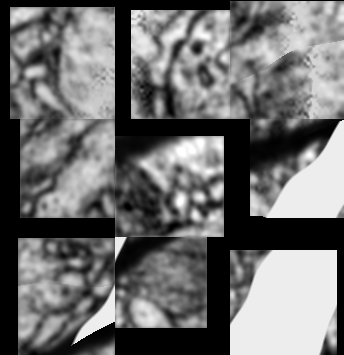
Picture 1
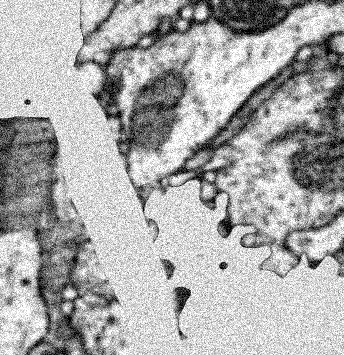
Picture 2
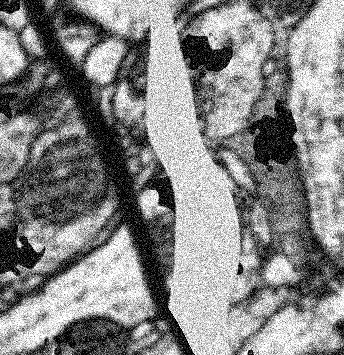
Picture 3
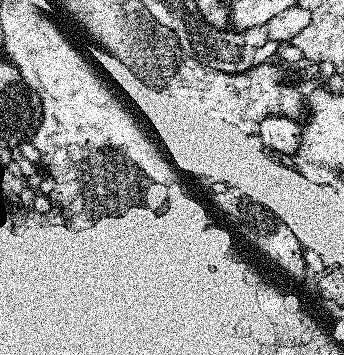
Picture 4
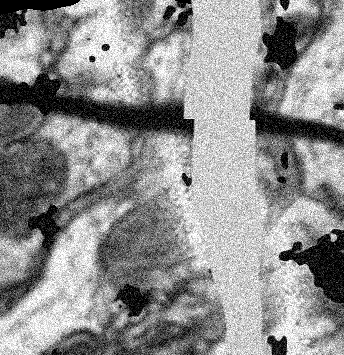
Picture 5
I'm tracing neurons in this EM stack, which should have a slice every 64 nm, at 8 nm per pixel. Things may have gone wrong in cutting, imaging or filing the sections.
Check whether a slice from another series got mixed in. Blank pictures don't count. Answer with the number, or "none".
none

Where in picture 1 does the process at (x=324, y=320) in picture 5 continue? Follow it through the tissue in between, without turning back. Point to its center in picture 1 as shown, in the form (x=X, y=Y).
(x=113, y=206)

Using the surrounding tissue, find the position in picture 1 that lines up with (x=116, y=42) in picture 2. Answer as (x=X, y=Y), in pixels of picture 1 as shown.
(x=55, y=133)

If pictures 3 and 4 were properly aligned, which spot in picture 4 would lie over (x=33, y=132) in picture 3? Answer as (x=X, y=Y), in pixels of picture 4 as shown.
(x=180, y=29)

